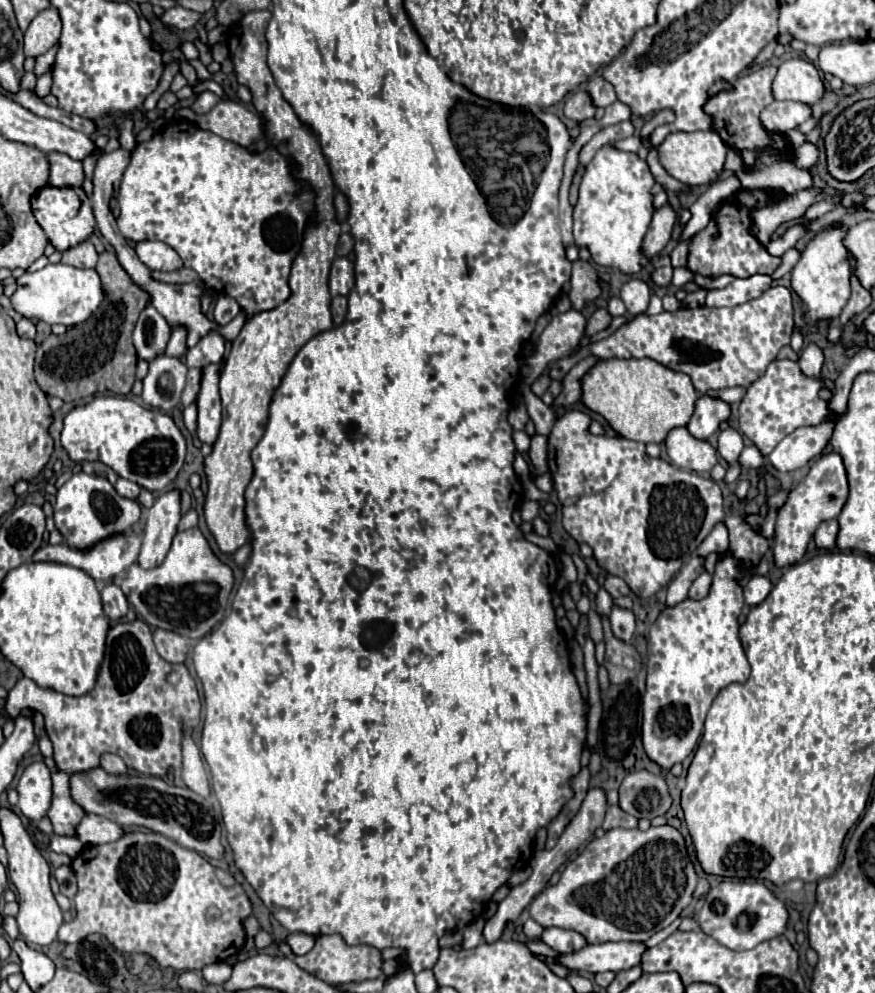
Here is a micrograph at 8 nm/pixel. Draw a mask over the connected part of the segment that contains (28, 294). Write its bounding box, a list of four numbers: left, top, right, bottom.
[11,265,103,327]

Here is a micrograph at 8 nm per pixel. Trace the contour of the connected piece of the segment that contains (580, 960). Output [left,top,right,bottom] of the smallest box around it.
[559,941,645,973]

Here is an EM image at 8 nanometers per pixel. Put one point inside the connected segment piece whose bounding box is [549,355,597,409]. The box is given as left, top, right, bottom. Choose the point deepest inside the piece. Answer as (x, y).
(571, 382)

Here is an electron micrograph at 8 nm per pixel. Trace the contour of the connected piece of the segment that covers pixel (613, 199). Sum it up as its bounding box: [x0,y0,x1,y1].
[573,145,655,273]

